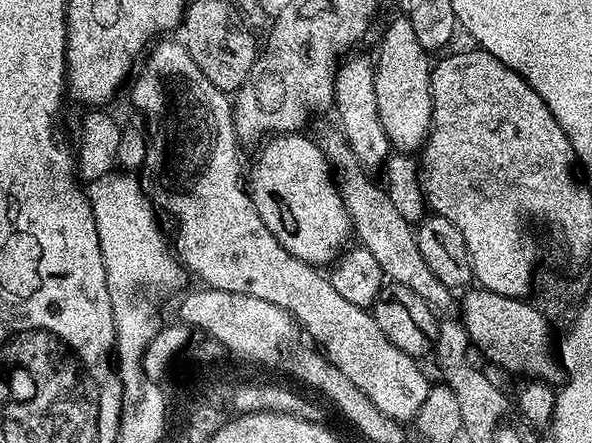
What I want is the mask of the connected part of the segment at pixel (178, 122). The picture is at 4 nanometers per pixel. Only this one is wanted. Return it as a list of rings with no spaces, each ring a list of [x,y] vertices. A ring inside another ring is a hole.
[[[171,39],[156,40],[146,50],[130,82],[131,101],[147,116],[147,154],[141,173],[145,181],[147,176],[146,184],[152,202],[162,212],[164,209],[169,216],[175,217],[173,252],[184,270],[191,272],[192,269],[203,280],[204,286],[253,295],[257,299],[265,299],[265,303],[288,309],[302,325],[304,334],[322,350],[327,360],[334,363],[362,393],[366,393],[386,417],[399,419],[402,413],[414,414],[421,403],[425,403],[429,388],[429,380],[419,366],[422,364],[401,351],[401,347],[393,347],[393,343],[385,339],[381,327],[377,327],[374,316],[366,308],[354,306],[343,299],[330,280],[319,274],[322,272],[316,266],[289,255],[289,251],[277,243],[269,227],[265,227],[261,215],[257,215],[251,194],[245,188],[245,169],[239,166],[240,138],[235,132],[232,98],[201,75],[201,67],[193,63],[182,40],[167,40]]]

